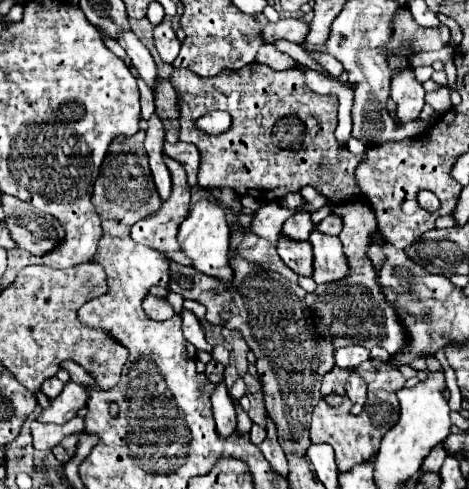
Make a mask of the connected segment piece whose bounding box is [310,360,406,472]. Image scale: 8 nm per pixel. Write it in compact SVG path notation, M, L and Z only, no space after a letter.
M366 360L356 368L356 374L366 380L368 384L368 404L360 414L350 412L350 400L344 398L344 404L338 408L330 408L324 400L320 400L312 412L312 424L310 424L310 438L312 442L328 442L336 452L336 464L340 472L348 472L356 464L366 462L370 456L378 452L380 440L386 430L390 430L398 422L398 398L396 390L400 390L406 382L406 378L388 362L378 360Z

